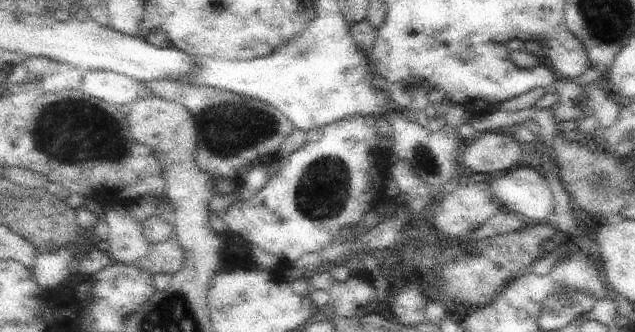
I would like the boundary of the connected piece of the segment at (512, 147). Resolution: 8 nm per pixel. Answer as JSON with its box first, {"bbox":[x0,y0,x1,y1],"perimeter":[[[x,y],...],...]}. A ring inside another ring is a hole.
{"bbox":[461,132,524,174],"perimeter":[[[481,132],[477,138],[463,145],[461,162],[463,170],[481,174],[510,171],[524,165],[523,143],[515,136]]]}

